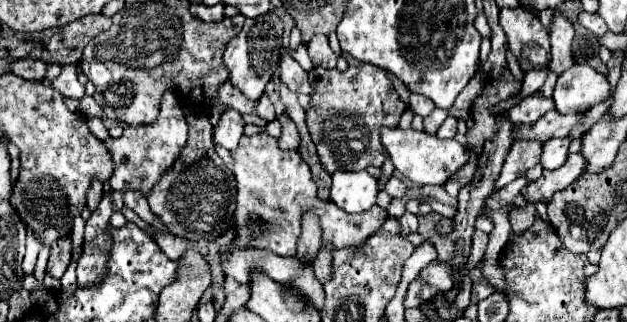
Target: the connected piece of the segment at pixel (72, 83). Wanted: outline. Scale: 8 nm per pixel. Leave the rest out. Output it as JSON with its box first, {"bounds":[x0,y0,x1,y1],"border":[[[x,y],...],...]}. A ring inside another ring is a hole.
{"bounds":[52,65,84,99],"border":[[[64,65],[62,73],[52,81],[52,87],[70,99],[84,97],[84,85],[80,85],[80,81],[76,77],[76,65]]]}

